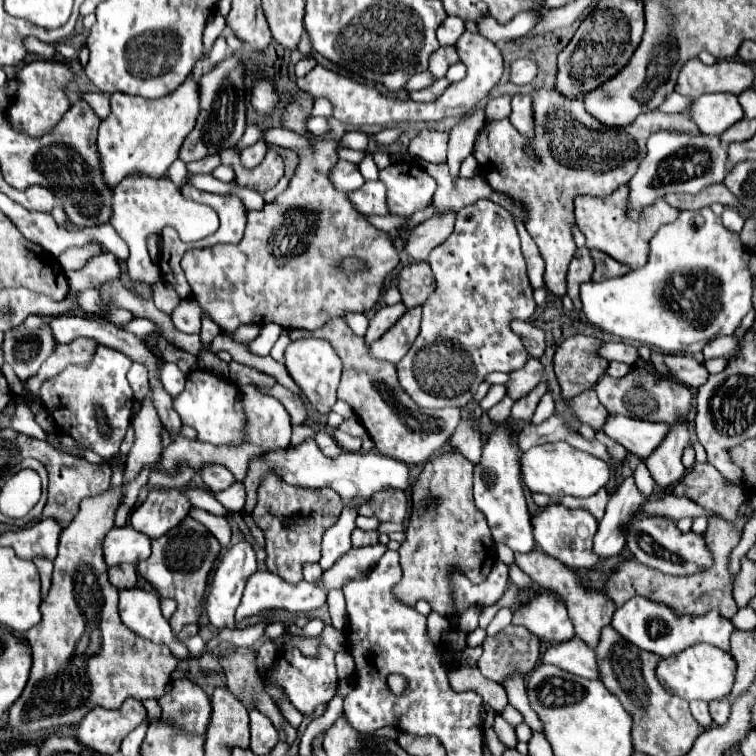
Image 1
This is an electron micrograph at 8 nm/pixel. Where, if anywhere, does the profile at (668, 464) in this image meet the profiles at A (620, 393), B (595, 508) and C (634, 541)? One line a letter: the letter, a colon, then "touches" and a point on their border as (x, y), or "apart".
A: touches (678, 418)
B: apart
C: apart

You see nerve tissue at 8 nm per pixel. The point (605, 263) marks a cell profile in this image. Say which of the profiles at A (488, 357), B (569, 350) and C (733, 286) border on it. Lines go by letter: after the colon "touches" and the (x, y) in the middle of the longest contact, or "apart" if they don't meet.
A: apart
B: apart
C: touches (611, 277)

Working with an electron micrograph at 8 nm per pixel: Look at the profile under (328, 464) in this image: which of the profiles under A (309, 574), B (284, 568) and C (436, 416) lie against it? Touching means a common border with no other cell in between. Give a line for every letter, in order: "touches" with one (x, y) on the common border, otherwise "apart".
A: apart
B: touches (292, 485)
C: touches (391, 457)

